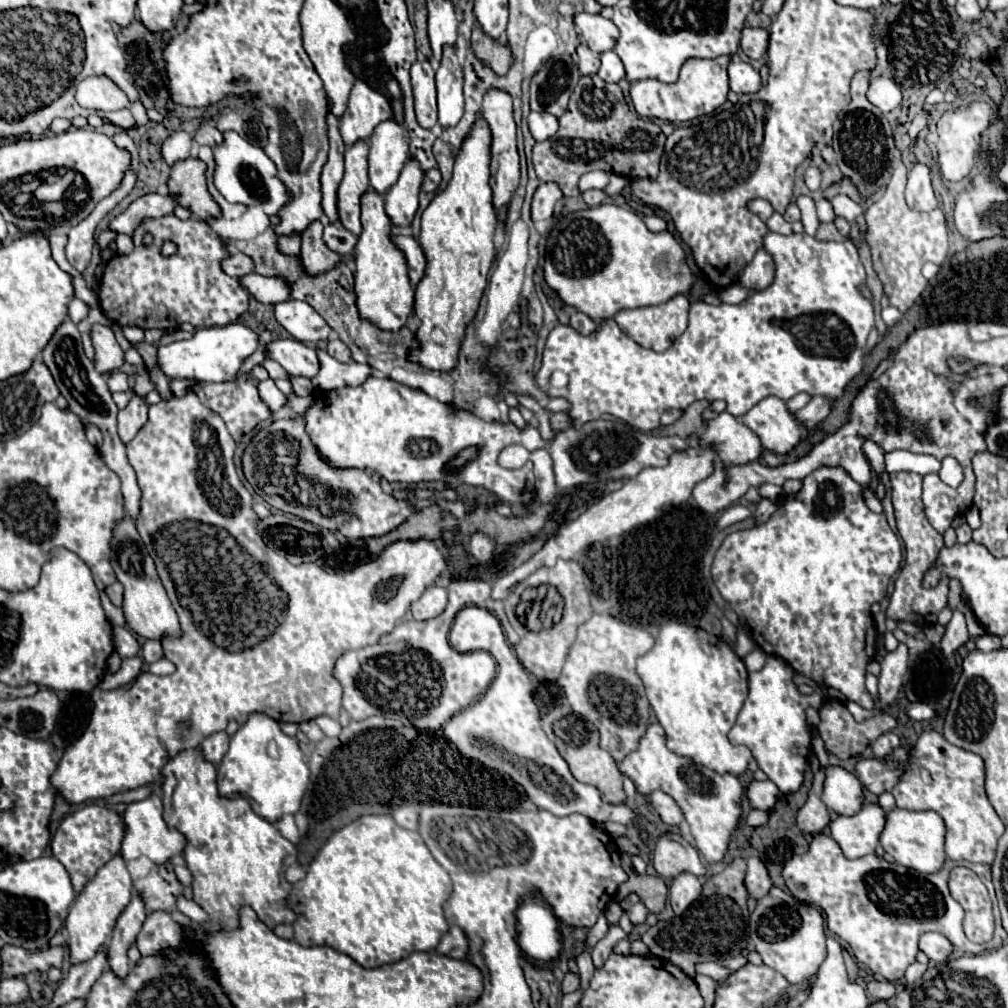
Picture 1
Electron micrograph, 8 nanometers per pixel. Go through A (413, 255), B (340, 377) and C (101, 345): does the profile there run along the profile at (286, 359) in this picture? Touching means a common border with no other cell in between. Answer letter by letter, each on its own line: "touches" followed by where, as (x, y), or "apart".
A: apart
B: touches (317, 358)
C: apart

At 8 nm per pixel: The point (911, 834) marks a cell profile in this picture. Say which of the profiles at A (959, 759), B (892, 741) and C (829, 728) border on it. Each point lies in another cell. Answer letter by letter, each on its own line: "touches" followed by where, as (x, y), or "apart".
A: touches (940, 818)
B: apart
C: apart

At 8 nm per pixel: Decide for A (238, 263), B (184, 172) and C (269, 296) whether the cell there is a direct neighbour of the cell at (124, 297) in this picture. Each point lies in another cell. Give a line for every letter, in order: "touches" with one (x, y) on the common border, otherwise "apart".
A: touches (223, 268)
B: touches (199, 218)
C: touches (245, 287)

